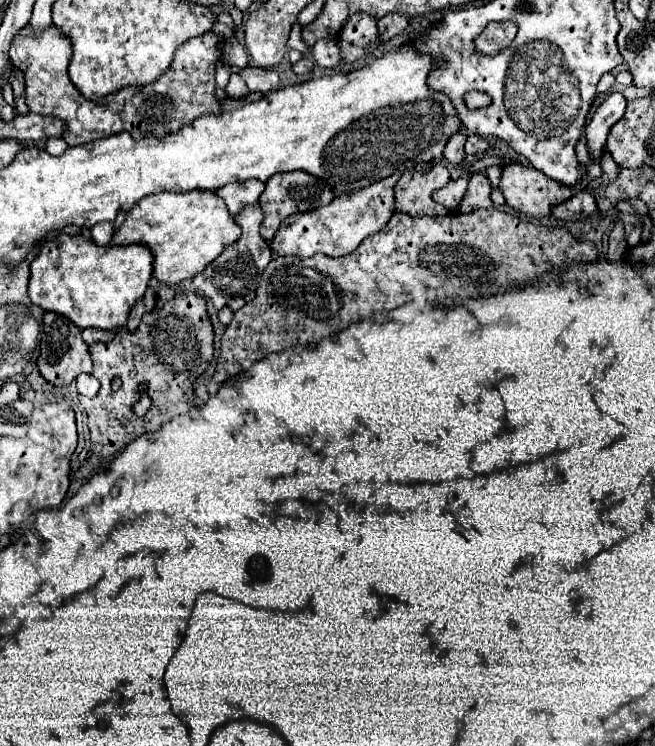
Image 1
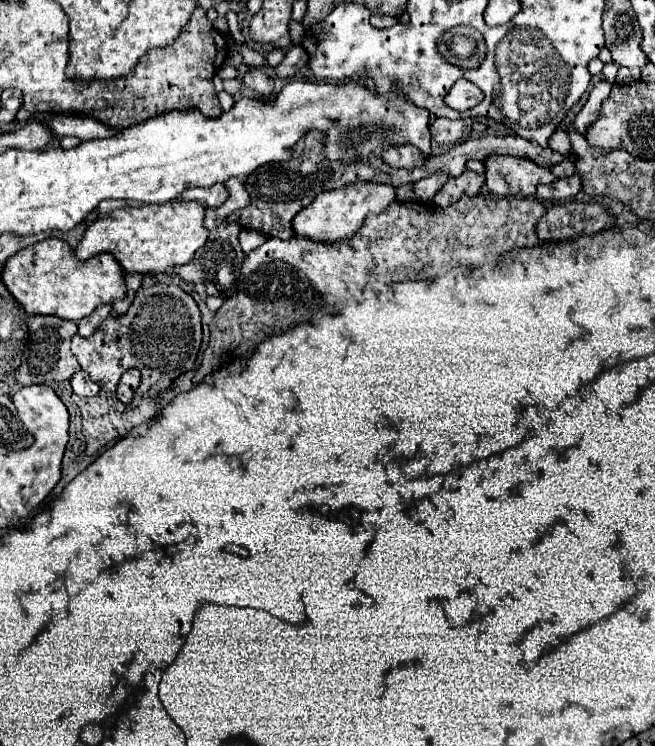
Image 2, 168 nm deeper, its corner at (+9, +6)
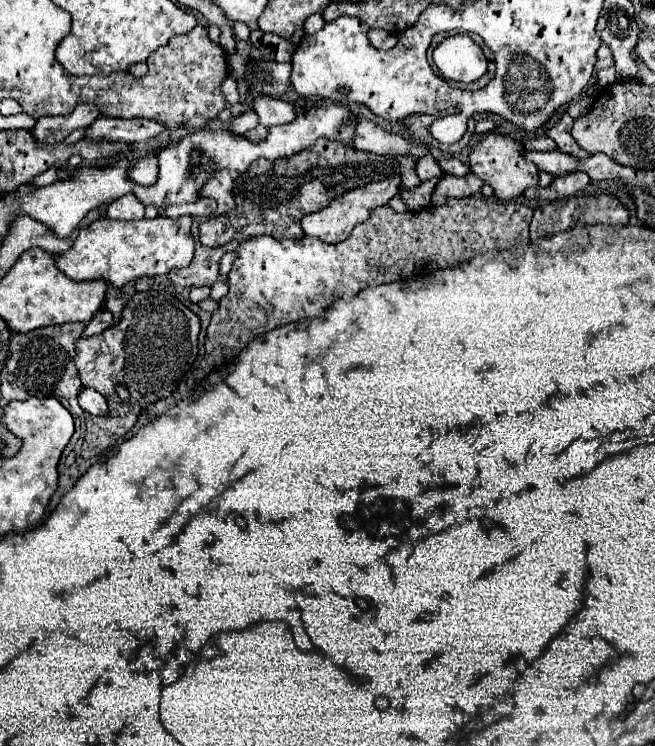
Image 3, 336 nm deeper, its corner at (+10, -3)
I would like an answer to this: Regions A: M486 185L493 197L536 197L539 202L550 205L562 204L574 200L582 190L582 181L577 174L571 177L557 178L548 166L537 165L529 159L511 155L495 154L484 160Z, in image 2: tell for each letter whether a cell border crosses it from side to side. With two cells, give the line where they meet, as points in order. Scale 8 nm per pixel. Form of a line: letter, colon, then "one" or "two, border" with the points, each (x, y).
A: two, border (558, 178), (551, 184), (541, 183), (535, 190), (535, 196)

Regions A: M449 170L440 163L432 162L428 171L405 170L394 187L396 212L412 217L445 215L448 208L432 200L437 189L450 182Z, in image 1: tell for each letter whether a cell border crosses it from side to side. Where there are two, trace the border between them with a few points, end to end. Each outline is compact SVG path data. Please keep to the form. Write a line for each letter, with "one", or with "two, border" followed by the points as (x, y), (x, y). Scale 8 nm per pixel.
A: one

